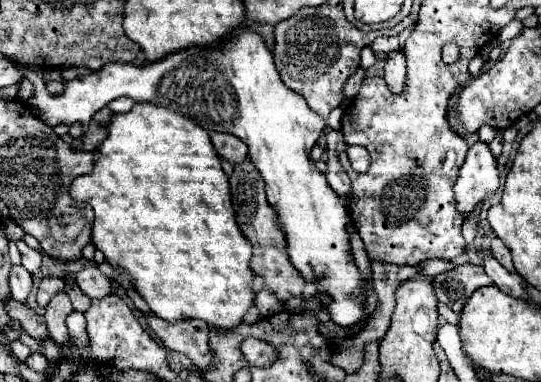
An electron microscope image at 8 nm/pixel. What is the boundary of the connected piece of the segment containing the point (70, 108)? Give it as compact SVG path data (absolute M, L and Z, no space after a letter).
M239 27L239 31L233 31L231 35L227 35L227 39L221 39L213 47L187 47L181 51L167 53L159 61L145 61L143 65L133 65L133 63L123 63L123 61L107 63L99 71L93 71L85 77L77 77L73 81L67 81L65 91L59 97L51 95L45 89L43 69L25 65L25 63L21 63L21 69L23 69L23 77L29 79L35 87L35 95L27 103L31 105L33 113L43 123L47 123L51 127L55 127L59 123L71 125L75 121L81 121L83 125L87 125L91 121L91 117L101 107L105 107L109 101L119 99L119 97L129 97L135 103L153 103L159 107L163 105L167 109L173 109L175 113L191 119L193 123L197 123L199 127L203 127L207 131L223 131L223 133L231 133L231 135L243 139L249 145L249 157L253 159L255 167L263 175L267 199L279 215L279 225L287 237L291 263L297 267L297 271L307 281L311 281L315 277L321 279L319 293L325 293L325 297L321 297L321 301L325 303L331 319L337 325L351 327L357 321L365 319L365 313L363 313L365 295L361 293L361 275L359 275L357 265L353 261L349 237L345 233L345 225L349 221L347 203L329 187L325 175L315 167L315 161L309 157L309 151L315 145L317 137L330 123L317 117L309 109L309 105L305 103L303 95L289 89L281 81L281 77L275 69L273 53L265 45L261 33L253 31L251 27Z

